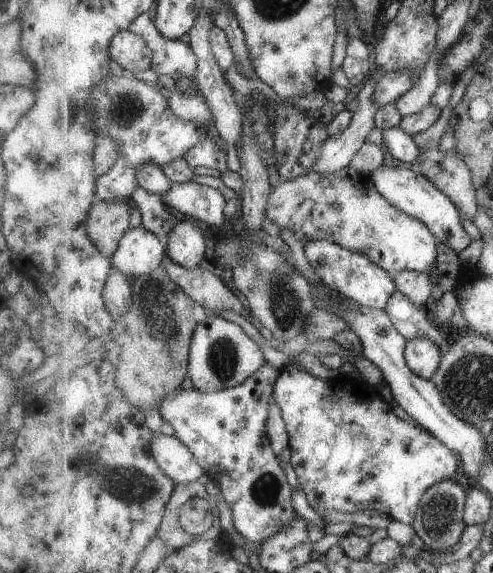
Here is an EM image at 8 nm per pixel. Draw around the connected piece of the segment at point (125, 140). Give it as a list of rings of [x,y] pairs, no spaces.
[[[109,74],[97,88],[93,90],[89,104],[93,106],[93,130],[97,136],[107,136],[117,142],[117,163],[106,174],[103,174],[96,181],[96,200],[97,201],[129,201],[133,190],[139,187],[137,174],[139,168],[145,164],[159,164],[161,168],[169,166],[173,160],[185,158],[187,152],[197,146],[201,141],[209,138],[206,127],[199,126],[197,122],[182,120],[173,112],[170,100],[167,99],[158,85],[143,82],[139,76],[128,77],[113,76]]]

